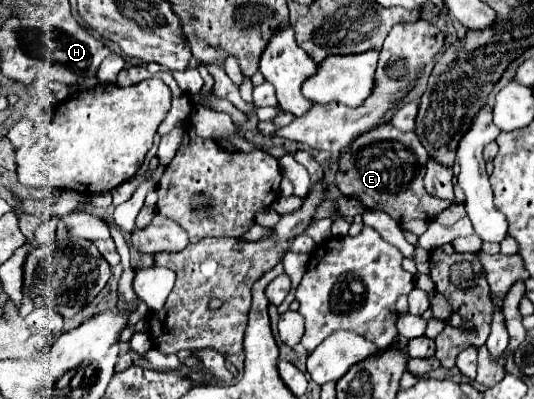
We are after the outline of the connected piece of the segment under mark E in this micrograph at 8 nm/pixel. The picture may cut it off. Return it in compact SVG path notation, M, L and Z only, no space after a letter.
M390 122L378 124L364 132L338 158L336 186L344 196L356 198L368 210L382 210L398 222L424 218L432 220L450 202L430 196L424 190L422 178L426 168L426 150L414 132L400 132Z

